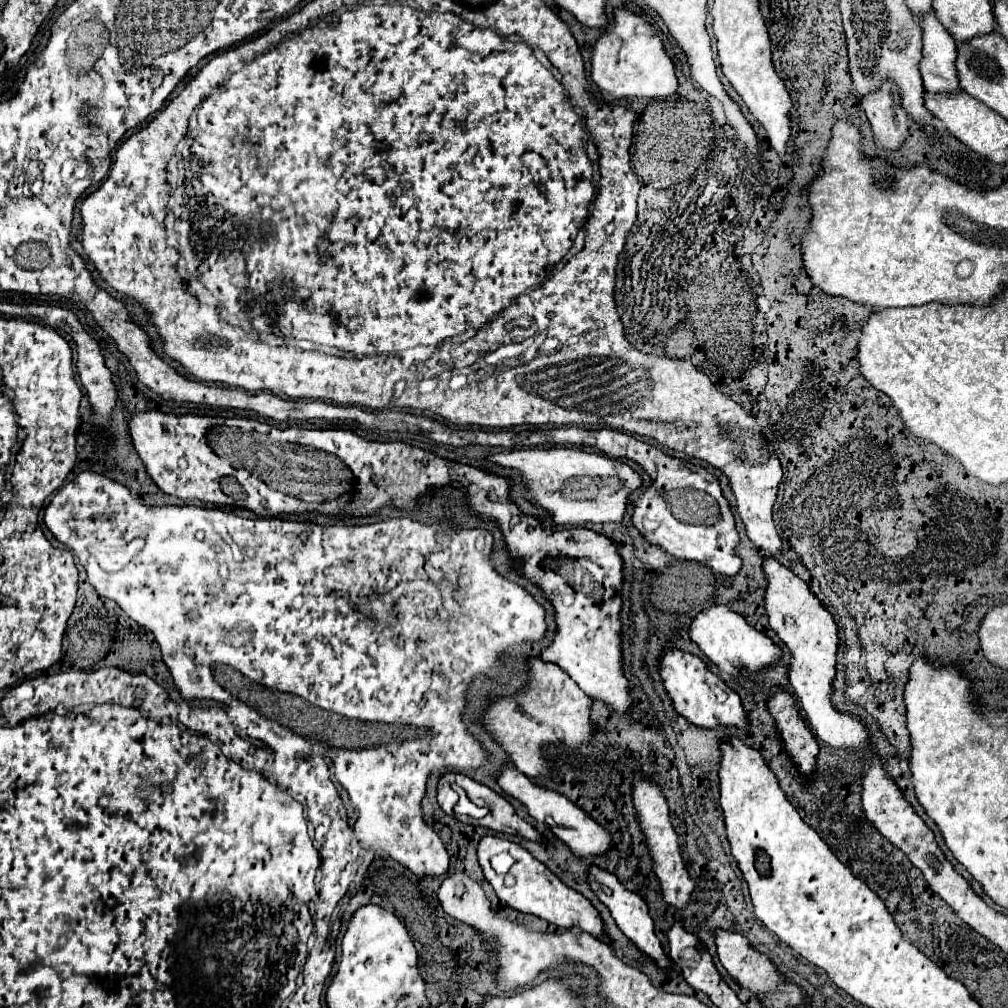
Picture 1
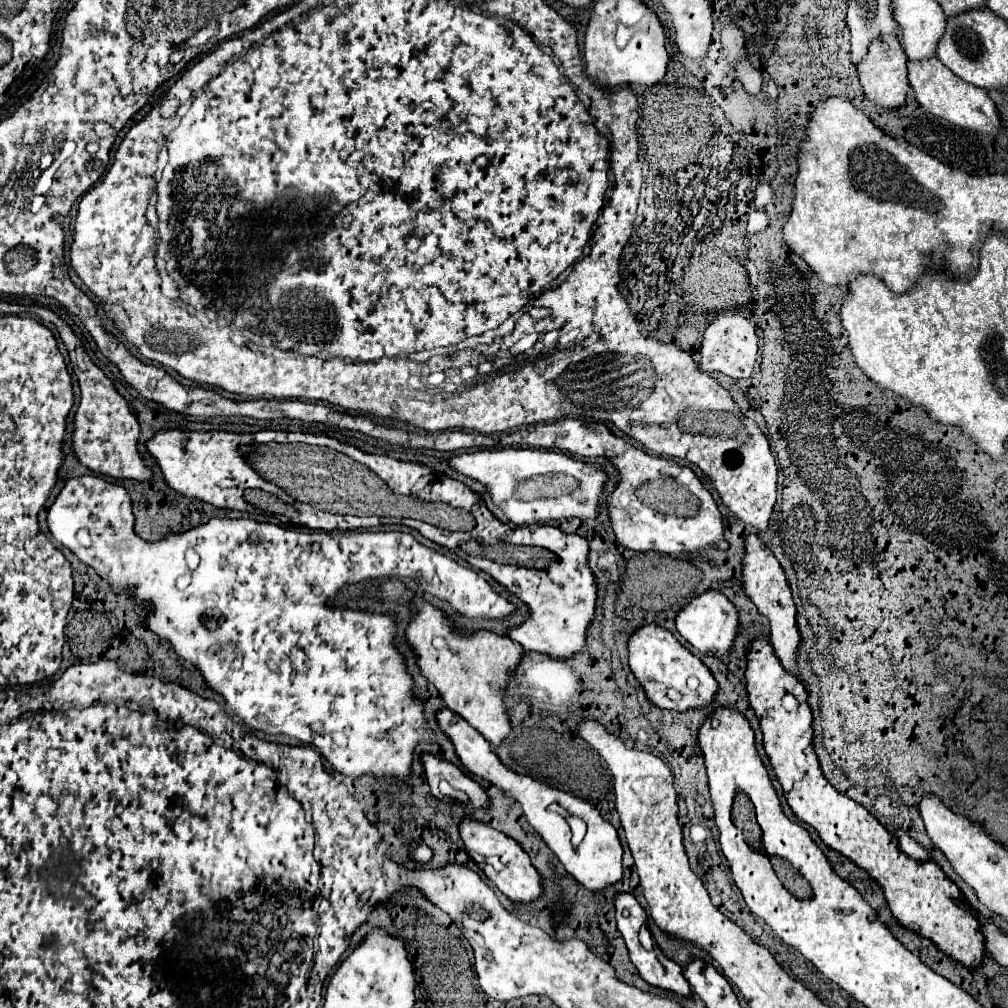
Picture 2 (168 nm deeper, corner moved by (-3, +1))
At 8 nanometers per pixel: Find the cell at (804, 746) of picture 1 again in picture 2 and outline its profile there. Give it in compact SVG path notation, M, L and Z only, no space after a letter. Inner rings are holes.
M767 635L751 641L747 649L745 679L751 709L759 717L765 753L771 761L773 773L783 787L791 811L803 823L817 829L821 841L827 847L851 859L873 881L877 881L877 885L883 889L891 917L901 927L933 941L933 945L937 945L937 949L951 961L979 969L987 953L985 935L981 933L981 921L977 913L969 907L957 885L945 877L935 861L915 861L905 855L899 849L897 837L889 833L889 829L885 829L865 807L841 795L823 777L813 751L813 717L807 705L807 691L801 681L781 665ZM785 695L793 695L797 699L797 711L787 711L783 707Z

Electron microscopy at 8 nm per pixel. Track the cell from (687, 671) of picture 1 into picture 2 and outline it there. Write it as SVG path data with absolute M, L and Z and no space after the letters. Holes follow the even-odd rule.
M643 625L631 633L627 649L629 669L655 707L687 711L703 707L715 697L717 681L713 679L711 671L701 663L701 659L689 653L667 629L659 625Z

